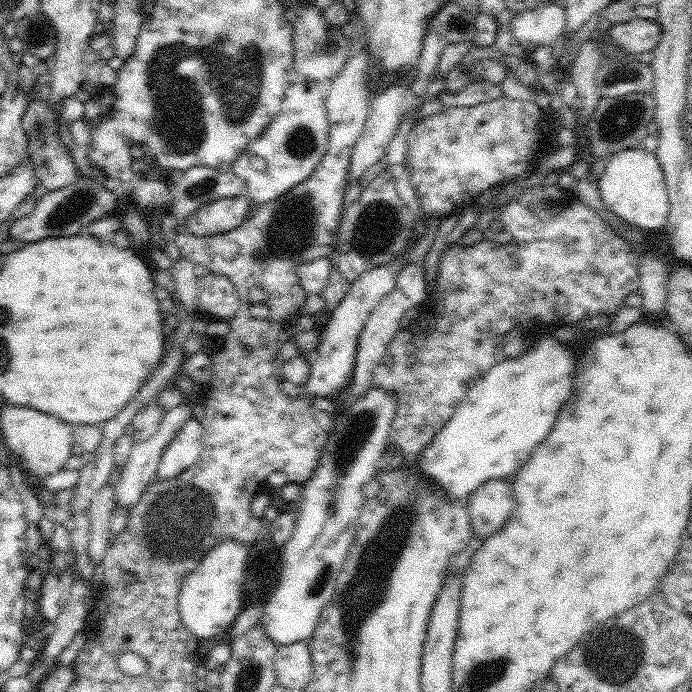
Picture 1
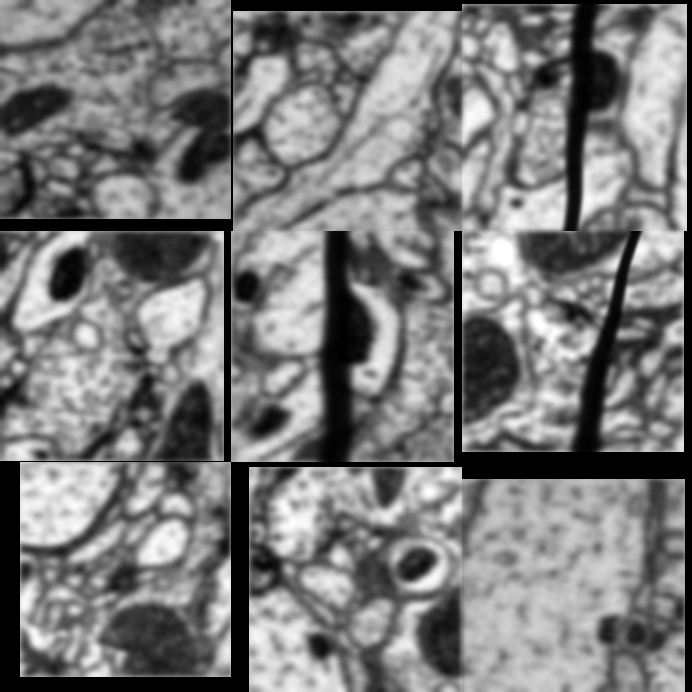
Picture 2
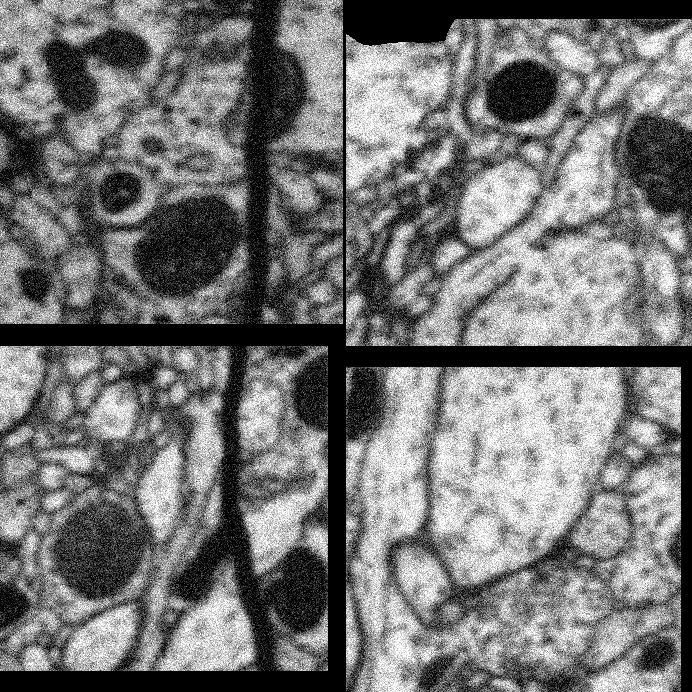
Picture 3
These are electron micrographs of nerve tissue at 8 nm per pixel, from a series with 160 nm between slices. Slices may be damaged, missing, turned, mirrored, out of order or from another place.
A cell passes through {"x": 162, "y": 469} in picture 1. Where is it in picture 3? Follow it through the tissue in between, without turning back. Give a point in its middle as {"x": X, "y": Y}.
{"x": 115, "y": 415}

